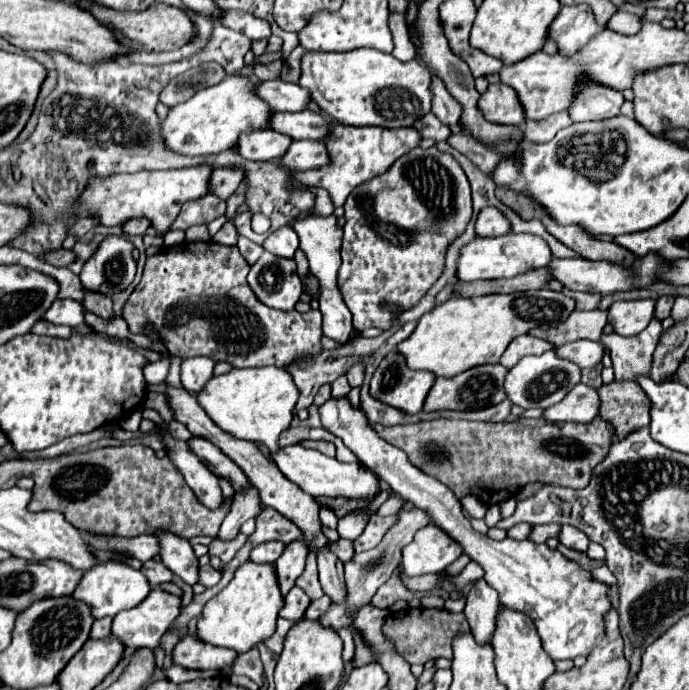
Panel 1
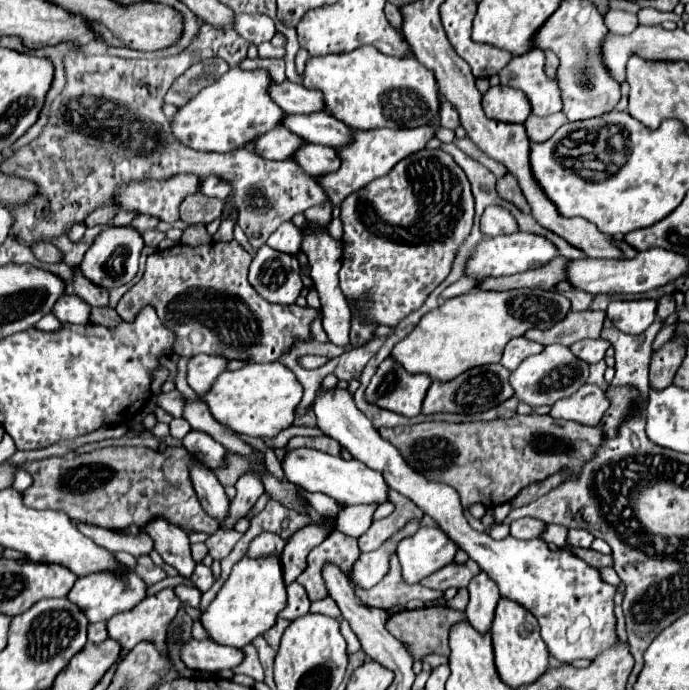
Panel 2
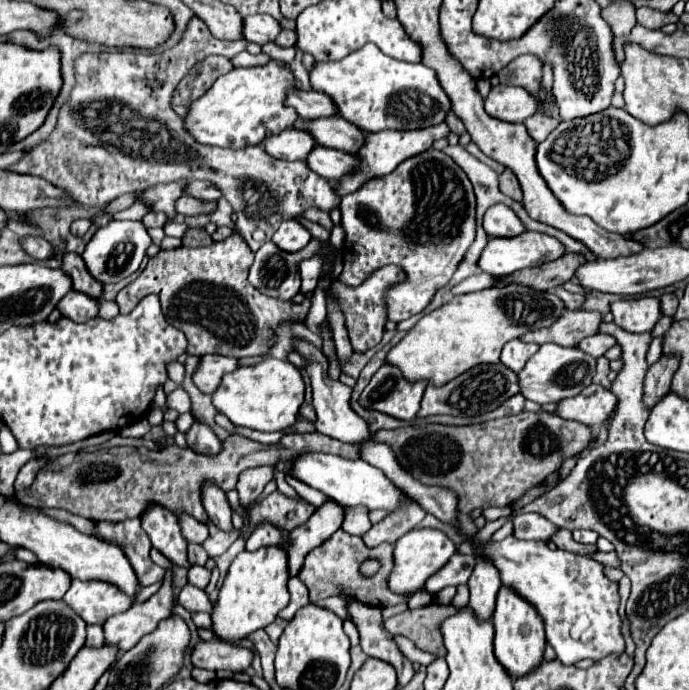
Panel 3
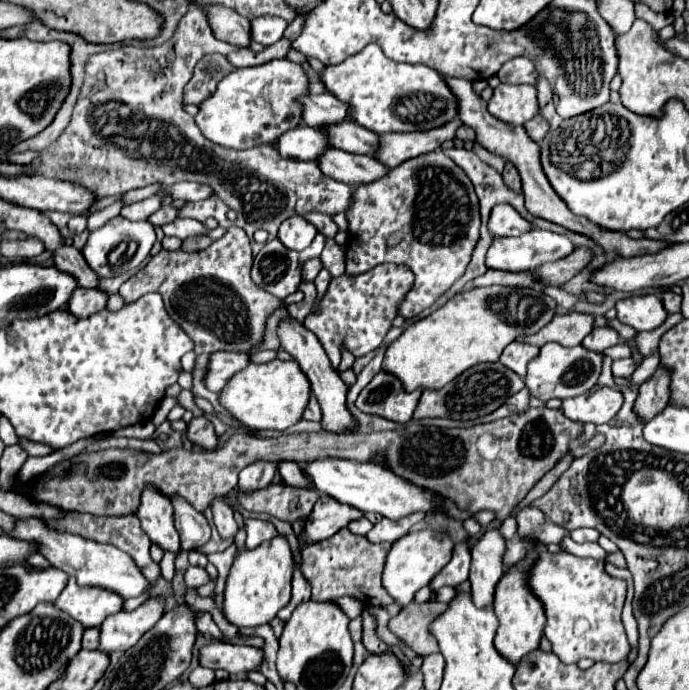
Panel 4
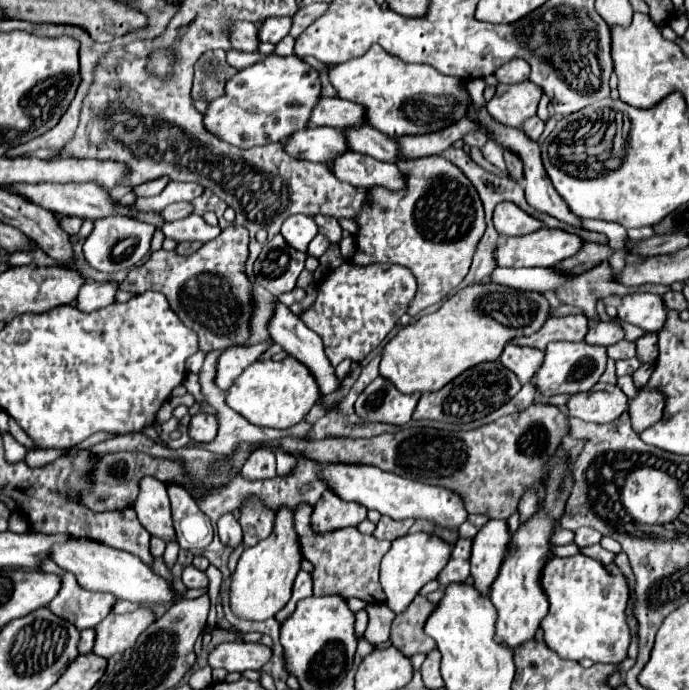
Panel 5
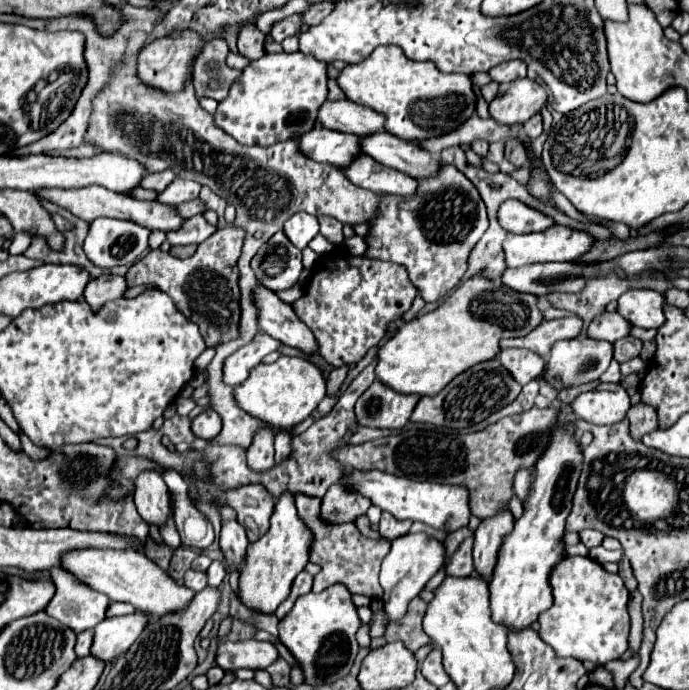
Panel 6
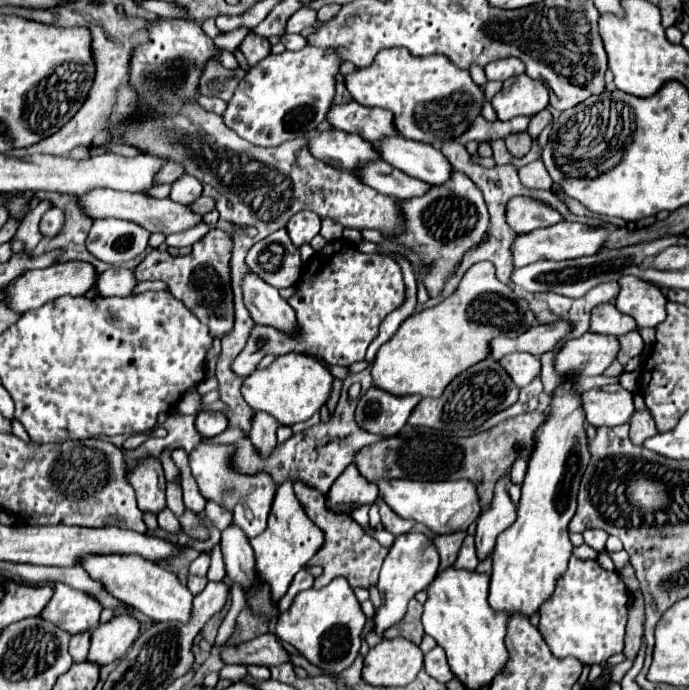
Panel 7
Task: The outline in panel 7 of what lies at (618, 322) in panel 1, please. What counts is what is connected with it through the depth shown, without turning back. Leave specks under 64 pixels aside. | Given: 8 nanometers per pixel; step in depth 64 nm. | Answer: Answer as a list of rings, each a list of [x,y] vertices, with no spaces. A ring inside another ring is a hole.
[[[624,276],[618,280],[622,290],[616,308],[636,320],[638,328],[654,328],[666,318],[666,296],[650,282]]]

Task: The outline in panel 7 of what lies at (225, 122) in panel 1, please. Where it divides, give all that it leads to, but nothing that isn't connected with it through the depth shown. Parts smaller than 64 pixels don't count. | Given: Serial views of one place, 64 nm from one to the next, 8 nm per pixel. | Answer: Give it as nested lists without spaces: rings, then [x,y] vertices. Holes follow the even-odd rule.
[[[306,46],[298,52],[270,54],[252,66],[240,80],[234,96],[222,114],[222,120],[240,138],[256,146],[278,146],[284,140],[310,136],[324,120],[326,108],[334,100],[334,74],[340,58],[332,50]]]

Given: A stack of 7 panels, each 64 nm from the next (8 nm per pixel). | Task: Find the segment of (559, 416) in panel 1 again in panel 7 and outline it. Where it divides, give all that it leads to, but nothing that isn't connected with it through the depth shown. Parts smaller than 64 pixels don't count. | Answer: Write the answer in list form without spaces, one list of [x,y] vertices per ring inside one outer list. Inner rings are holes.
[[[620,384],[618,388],[594,388],[584,392],[582,396],[582,410],[586,422],[592,426],[618,426],[630,420],[634,412],[632,394],[624,390]]]

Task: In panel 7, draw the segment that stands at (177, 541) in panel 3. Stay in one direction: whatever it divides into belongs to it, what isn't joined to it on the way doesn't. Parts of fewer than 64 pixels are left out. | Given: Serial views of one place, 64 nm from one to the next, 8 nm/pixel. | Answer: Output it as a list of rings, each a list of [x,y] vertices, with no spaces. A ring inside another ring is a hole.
[[[156,458],[140,460],[138,470],[130,474],[130,484],[136,492],[138,508],[142,512],[160,514],[166,508],[166,480],[162,464]]]

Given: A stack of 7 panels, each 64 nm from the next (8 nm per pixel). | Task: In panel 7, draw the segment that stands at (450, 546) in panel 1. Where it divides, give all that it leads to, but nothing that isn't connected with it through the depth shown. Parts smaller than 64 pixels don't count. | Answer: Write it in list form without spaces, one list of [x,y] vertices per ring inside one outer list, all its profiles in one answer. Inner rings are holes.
[[[410,532],[410,534],[398,536],[394,540],[388,556],[384,558],[384,564],[380,570],[380,580],[378,580],[378,588],[382,590],[384,604],[378,610],[378,614],[374,616],[374,620],[376,620],[374,632],[376,634],[382,634],[386,628],[390,628],[398,620],[402,620],[402,616],[406,614],[406,606],[416,596],[416,592],[428,588],[428,584],[436,578],[438,564],[440,564],[438,550],[428,536],[418,534],[418,532]]]

